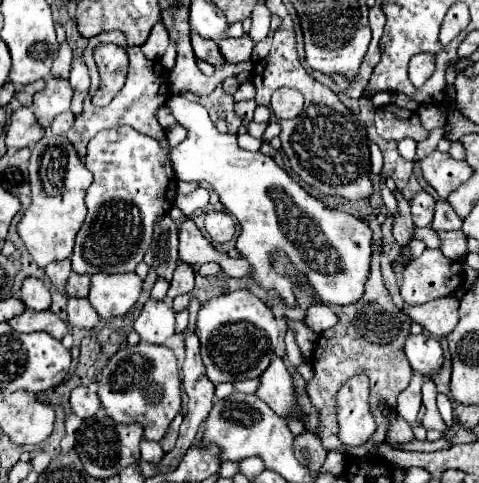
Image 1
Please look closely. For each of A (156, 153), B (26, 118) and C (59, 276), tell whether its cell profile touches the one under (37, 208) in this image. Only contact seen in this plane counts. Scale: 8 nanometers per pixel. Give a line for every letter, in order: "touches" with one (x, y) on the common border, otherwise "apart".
A: touches (85, 204)
B: touches (39, 139)
C: touches (55, 260)

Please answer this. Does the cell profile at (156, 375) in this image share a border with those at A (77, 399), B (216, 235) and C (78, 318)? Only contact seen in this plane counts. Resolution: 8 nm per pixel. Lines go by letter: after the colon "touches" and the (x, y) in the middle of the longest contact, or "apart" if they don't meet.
A: touches (99, 399)
B: apart
C: apart

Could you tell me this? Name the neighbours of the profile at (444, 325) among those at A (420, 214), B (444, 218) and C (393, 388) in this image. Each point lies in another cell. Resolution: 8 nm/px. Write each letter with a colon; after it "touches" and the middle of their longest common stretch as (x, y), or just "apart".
A: apart
B: apart
C: touches (407, 315)

